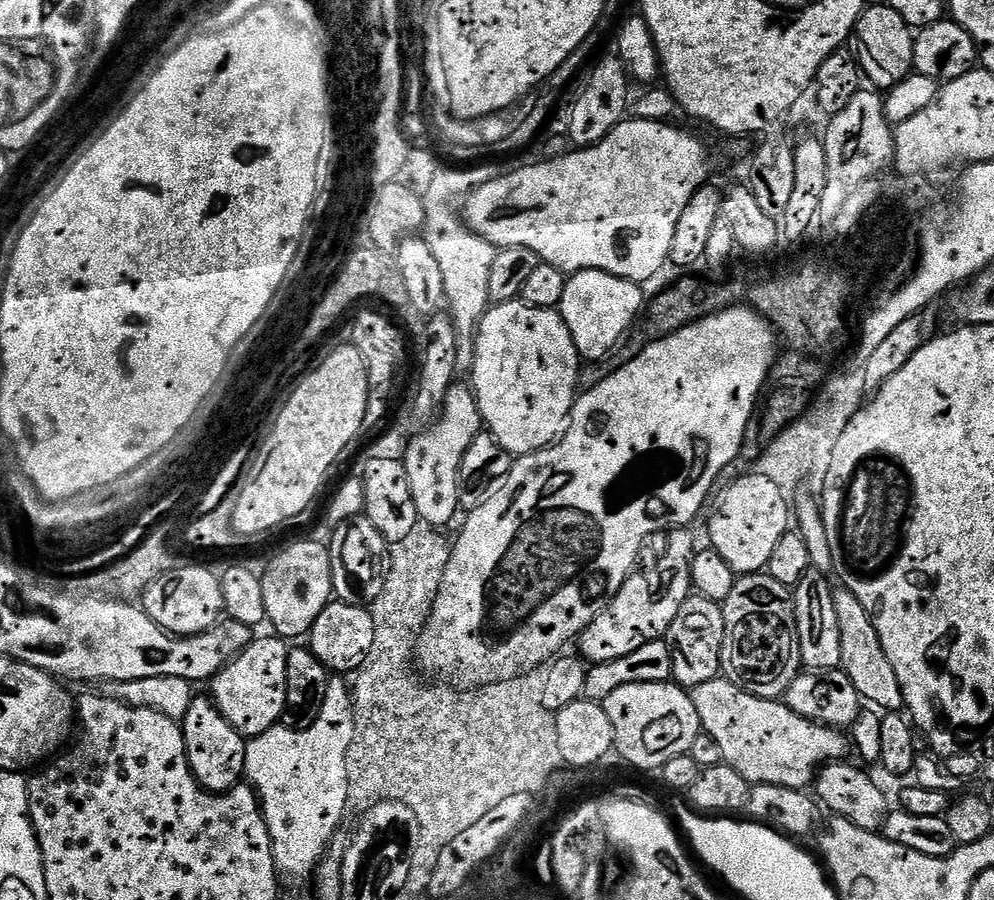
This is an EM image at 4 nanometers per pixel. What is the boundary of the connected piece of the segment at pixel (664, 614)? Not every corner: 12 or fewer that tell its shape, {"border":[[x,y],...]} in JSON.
{"border":[[689,529],[647,541],[578,637],[589,665],[667,637],[688,601]]}

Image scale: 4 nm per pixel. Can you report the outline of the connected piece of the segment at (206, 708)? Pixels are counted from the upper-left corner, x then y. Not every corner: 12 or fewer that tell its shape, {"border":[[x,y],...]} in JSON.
{"border":[[193,695],[188,765],[207,792],[245,779],[246,740],[216,701]]}

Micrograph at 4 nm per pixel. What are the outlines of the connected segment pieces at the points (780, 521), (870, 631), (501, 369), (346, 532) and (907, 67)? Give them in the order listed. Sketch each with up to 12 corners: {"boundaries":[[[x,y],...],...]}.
{"boundaries":[[[740,476],[708,524],[737,574],[767,569],[790,530],[790,501]],[[846,587],[832,597],[840,668],[861,701],[906,705],[873,613]],[[520,298],[479,322],[470,387],[516,458],[569,423],[580,351]],[[361,514],[330,536],[332,591],[370,606],[388,573],[386,538]],[[890,4],[869,5],[853,43],[887,92],[913,71],[915,35]]]}

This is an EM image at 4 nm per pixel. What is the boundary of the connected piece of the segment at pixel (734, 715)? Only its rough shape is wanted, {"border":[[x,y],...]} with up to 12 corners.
{"border":[[717,678],[700,727],[749,785],[807,789],[850,740]]}

